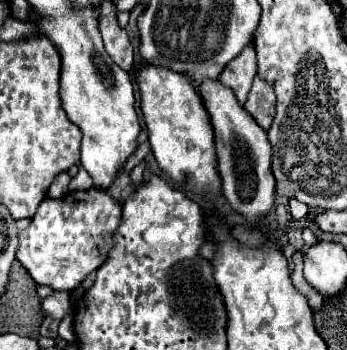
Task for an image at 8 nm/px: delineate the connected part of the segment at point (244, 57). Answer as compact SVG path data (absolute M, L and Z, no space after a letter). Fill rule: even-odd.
M251 42L235 60L227 64L227 68L219 74L219 80L223 86L235 92L239 104L245 104L255 74L257 74L257 60L255 60L255 46Z

